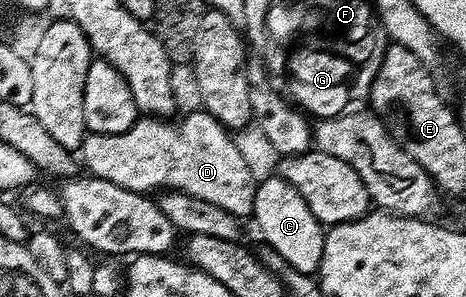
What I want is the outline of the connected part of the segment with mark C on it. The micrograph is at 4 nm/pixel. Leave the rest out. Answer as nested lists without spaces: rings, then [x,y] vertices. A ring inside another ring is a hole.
[[[279,177],[260,181],[256,188],[252,215],[260,226],[261,237],[268,242],[265,244],[278,252],[282,261],[303,275],[315,276],[319,272],[325,228],[314,217],[314,213],[310,213],[310,205],[302,201],[302,193],[298,193],[294,185]]]

